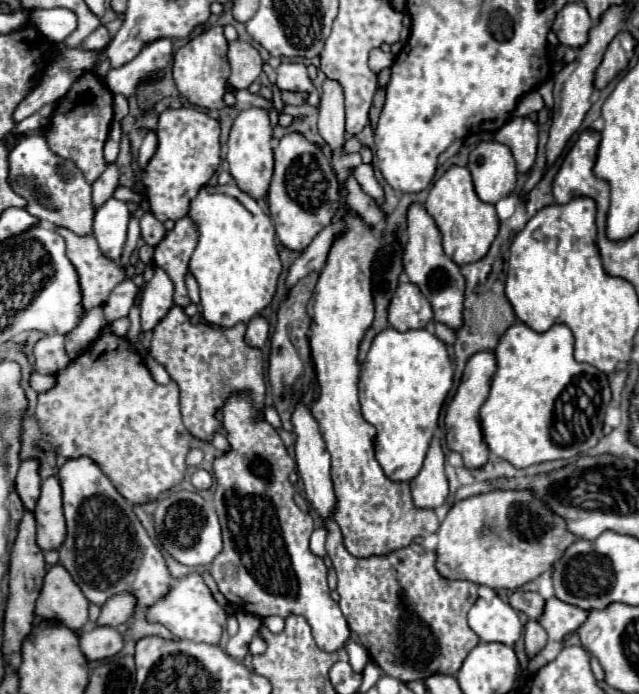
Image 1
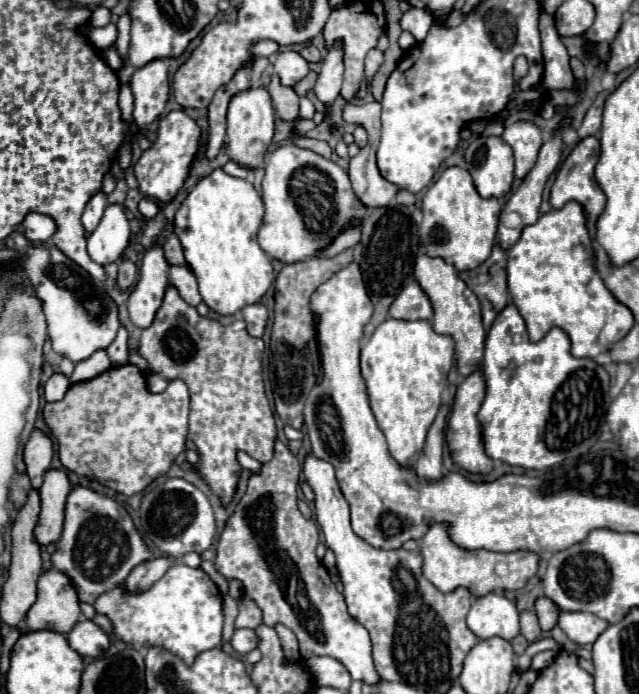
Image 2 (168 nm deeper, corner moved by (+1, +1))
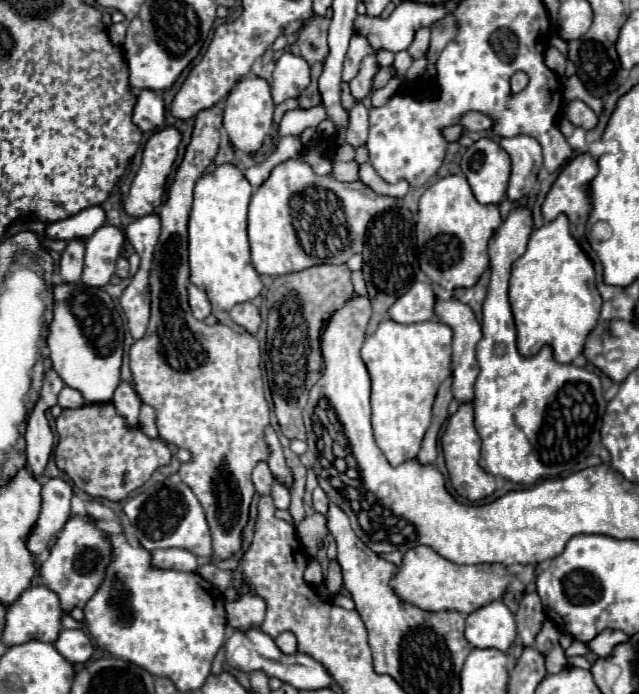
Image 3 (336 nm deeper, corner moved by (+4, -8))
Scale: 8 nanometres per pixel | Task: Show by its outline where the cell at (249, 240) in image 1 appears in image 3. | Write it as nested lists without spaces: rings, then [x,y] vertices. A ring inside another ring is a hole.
[[[234,164],[216,166],[214,172],[204,174],[194,186],[194,206],[188,222],[190,282],[202,288],[218,310],[230,310],[240,302],[248,302],[262,290],[262,280],[250,262],[250,244],[246,234],[250,196],[252,186]]]

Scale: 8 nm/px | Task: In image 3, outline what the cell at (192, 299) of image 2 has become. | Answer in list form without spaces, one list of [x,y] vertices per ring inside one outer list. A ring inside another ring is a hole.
[[[190,284],[190,286],[188,286],[188,298],[190,298],[192,314],[194,314],[198,320],[204,320],[206,316],[212,314],[212,306],[210,306],[210,300],[206,298],[206,292],[204,292],[204,290],[198,290],[194,284]]]

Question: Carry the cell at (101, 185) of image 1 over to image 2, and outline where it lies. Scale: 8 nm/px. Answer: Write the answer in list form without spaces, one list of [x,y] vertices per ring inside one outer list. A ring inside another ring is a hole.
[[[97,191],[97,193],[89,199],[89,203],[87,203],[87,207],[85,207],[85,213],[83,213],[83,217],[81,217],[81,223],[83,223],[85,231],[87,231],[87,235],[99,225],[101,215],[103,215],[103,211],[105,211],[105,205],[107,205],[107,195],[105,195],[103,191]]]

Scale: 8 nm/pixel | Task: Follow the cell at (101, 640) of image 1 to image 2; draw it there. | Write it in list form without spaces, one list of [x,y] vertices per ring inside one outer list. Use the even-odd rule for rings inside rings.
[[[81,619],[67,635],[67,641],[73,649],[77,649],[77,653],[91,659],[109,649],[109,635],[89,619]]]

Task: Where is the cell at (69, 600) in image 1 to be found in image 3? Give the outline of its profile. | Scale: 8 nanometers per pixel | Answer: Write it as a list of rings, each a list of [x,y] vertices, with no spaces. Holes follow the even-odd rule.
[[[30,586],[28,590],[24,590],[20,594],[18,602],[14,602],[14,606],[8,606],[8,610],[6,610],[2,644],[4,646],[14,646],[14,644],[30,642],[30,640],[40,640],[40,642],[50,642],[52,644],[62,630],[60,616],[62,616],[62,608],[60,608],[58,596],[46,586]]]

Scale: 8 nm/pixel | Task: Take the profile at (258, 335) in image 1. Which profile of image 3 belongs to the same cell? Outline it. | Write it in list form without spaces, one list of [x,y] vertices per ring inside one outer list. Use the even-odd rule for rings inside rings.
[[[242,302],[242,304],[234,306],[230,310],[230,318],[250,334],[256,334],[258,326],[260,326],[260,312],[252,302]]]

